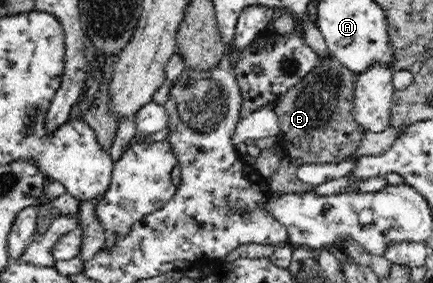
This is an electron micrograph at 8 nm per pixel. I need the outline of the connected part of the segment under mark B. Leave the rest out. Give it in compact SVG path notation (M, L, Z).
M333 54L326 58L321 56L308 75L276 101L274 113L277 114L279 127L276 147L284 156L293 159L299 166L334 164L358 158L355 152L367 131L350 117L356 74L341 65Z

